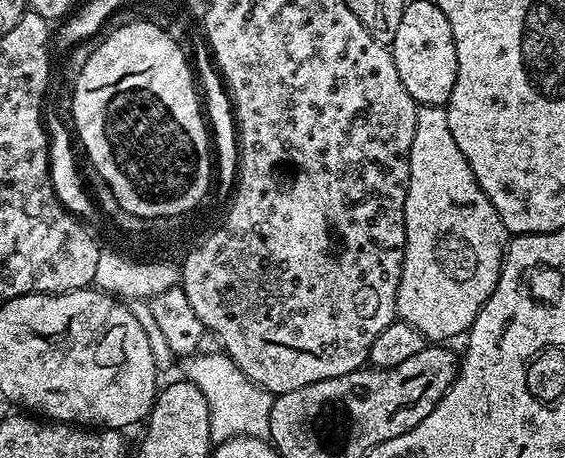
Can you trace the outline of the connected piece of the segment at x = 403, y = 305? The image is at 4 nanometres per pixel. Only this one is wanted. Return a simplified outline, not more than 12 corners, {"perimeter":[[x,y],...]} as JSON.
{"perimeter":[[419,106],[396,315],[466,335],[509,231]]}

